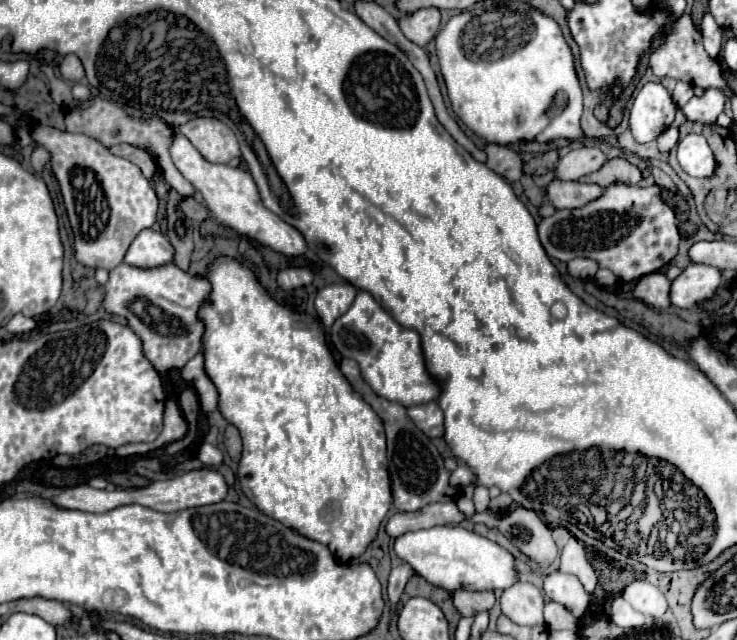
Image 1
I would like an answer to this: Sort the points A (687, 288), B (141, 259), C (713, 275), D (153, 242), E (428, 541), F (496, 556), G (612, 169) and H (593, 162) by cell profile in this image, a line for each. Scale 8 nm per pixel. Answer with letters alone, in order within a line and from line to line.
A C
B D
E F
G
H

